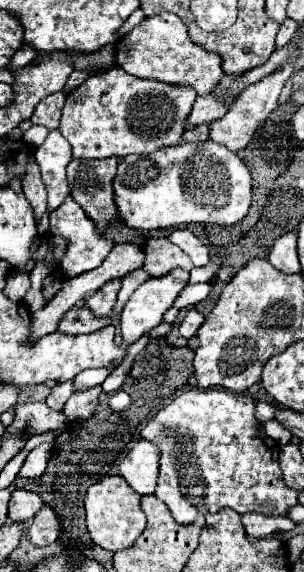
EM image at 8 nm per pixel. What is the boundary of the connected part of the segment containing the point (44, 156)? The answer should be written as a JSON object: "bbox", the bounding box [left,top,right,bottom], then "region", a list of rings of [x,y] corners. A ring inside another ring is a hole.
{"bbox":[35,129,71,213],"region":[[[59,129],[49,131],[43,145],[39,145],[35,149],[35,161],[41,169],[41,177],[47,187],[47,193],[49,193],[49,197],[47,197],[47,203],[49,203],[47,213],[49,213],[49,211],[57,209],[63,203],[63,199],[69,195],[65,167],[71,161],[71,147],[63,139]]]}

